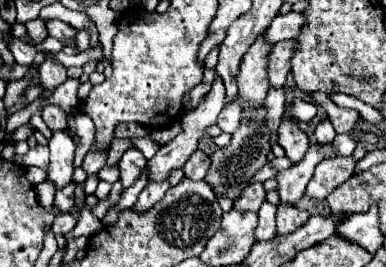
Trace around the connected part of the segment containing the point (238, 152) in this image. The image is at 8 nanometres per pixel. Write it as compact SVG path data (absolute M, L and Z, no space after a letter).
M242 106L242 118L240 126L232 134L232 140L228 146L218 148L210 154L210 170L204 178L210 188L214 188L216 198L228 198L236 202L242 194L242 190L250 184L252 176L268 162L266 156L270 152L270 136L272 130L266 126L266 108L262 106Z

